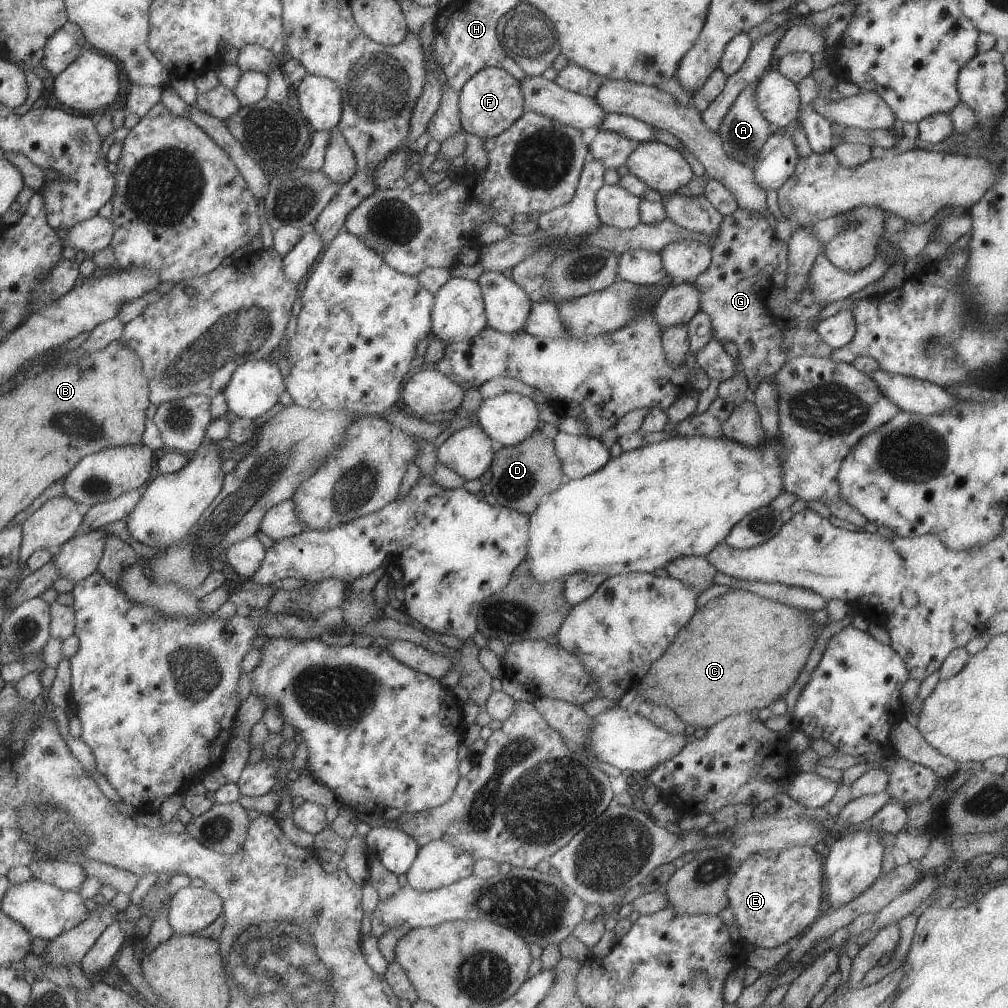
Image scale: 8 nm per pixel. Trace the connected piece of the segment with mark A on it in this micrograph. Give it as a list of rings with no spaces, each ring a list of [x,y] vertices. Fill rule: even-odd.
[[[747,85],[735,97],[733,104],[725,113],[721,124],[715,131],[719,137],[723,152],[731,159],[744,164],[746,167],[752,167],[757,153],[762,144],[770,137],[772,131],[771,124],[763,118],[763,115],[757,110],[755,98],[755,85]]]

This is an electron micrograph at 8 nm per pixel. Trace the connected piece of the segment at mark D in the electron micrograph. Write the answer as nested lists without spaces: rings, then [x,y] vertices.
[[[538,429],[515,446],[497,446],[489,468],[492,472],[490,486],[493,488],[490,500],[499,506],[530,515],[544,498],[557,490],[560,484],[567,482],[560,469],[553,443],[553,440],[545,438]]]

